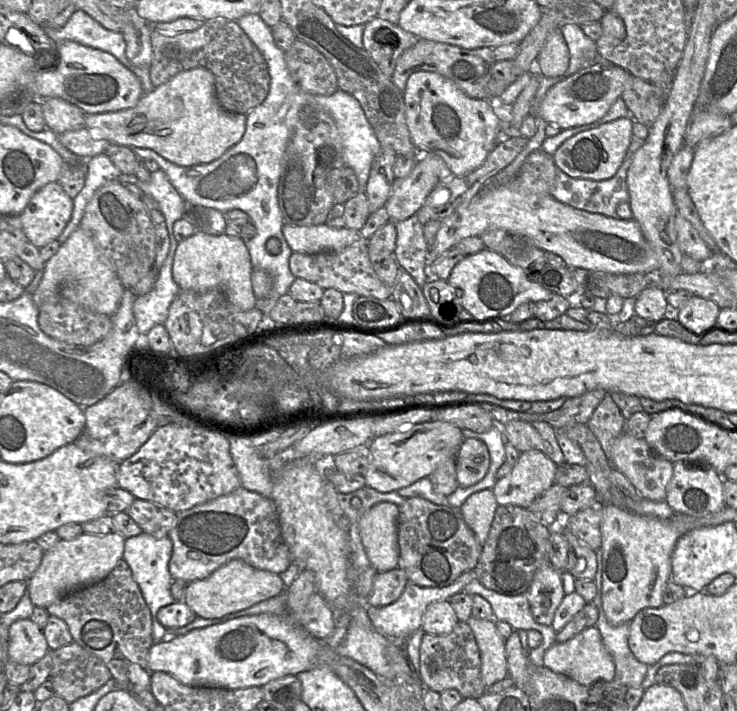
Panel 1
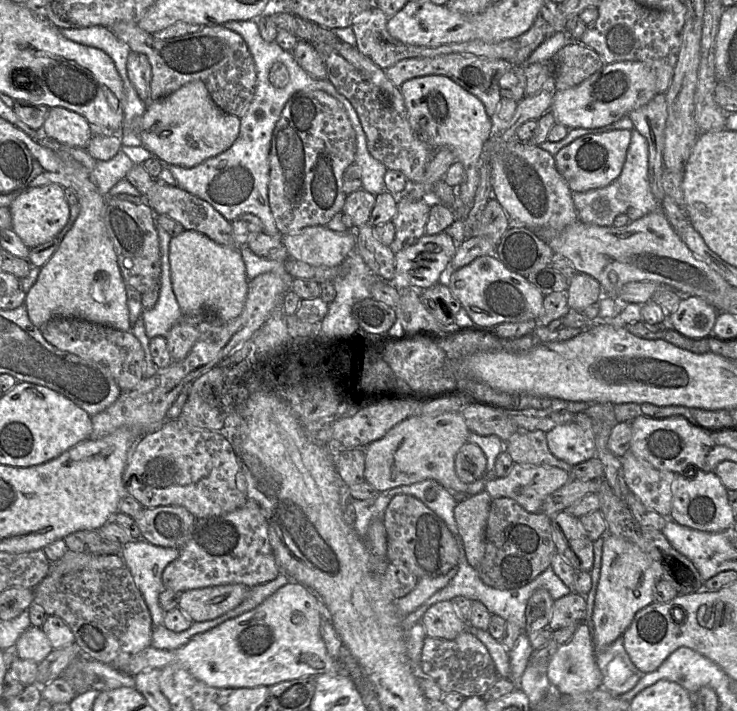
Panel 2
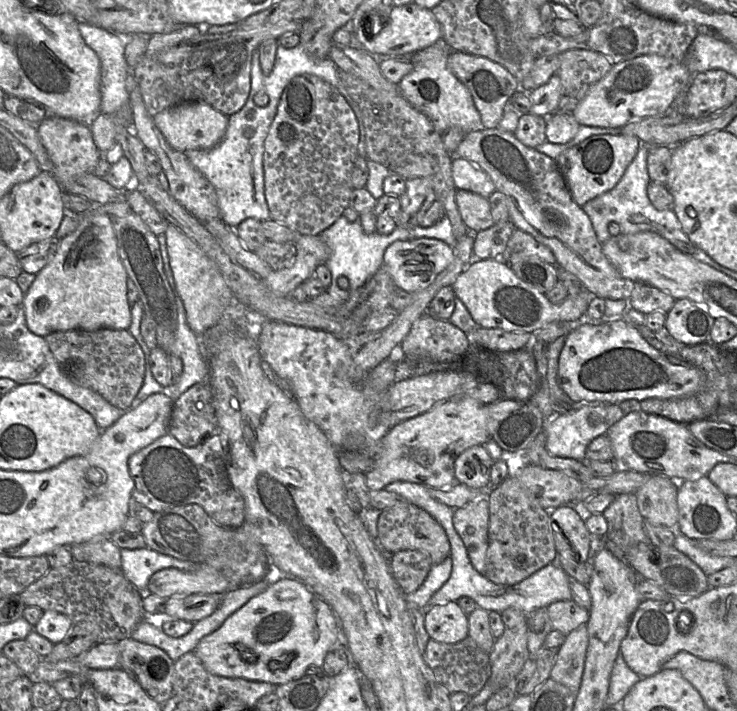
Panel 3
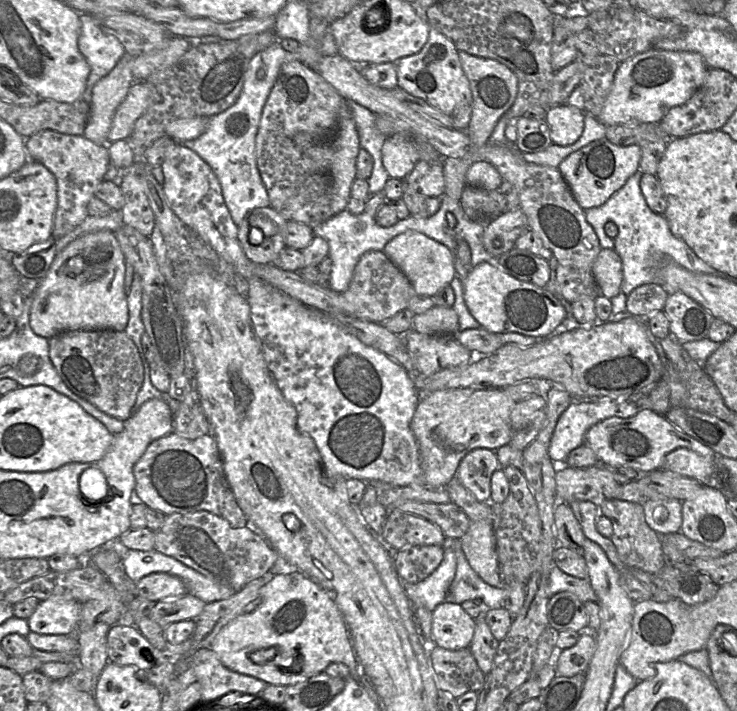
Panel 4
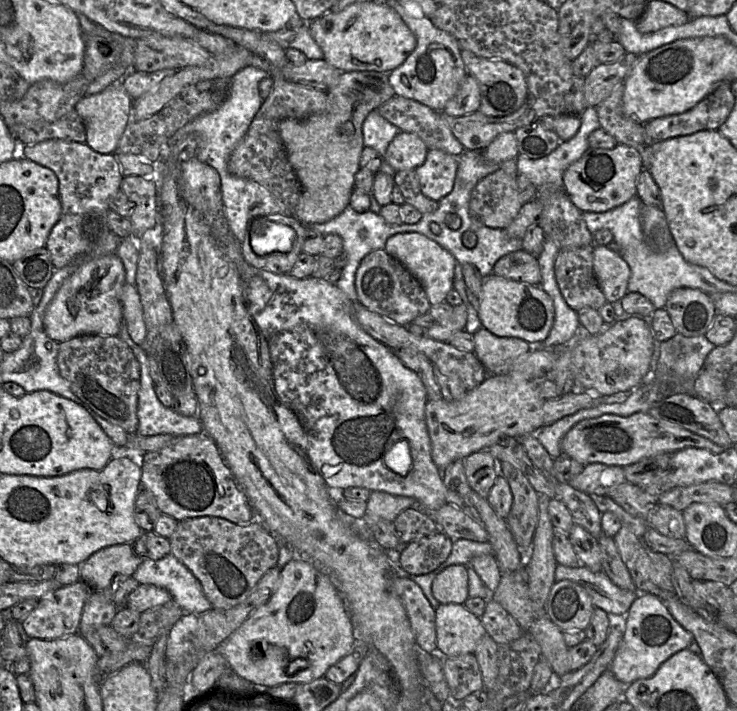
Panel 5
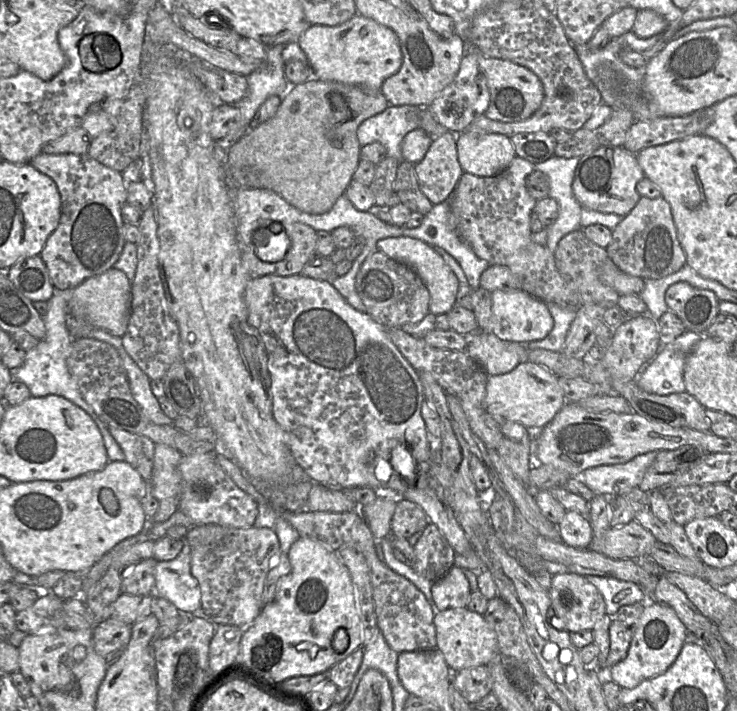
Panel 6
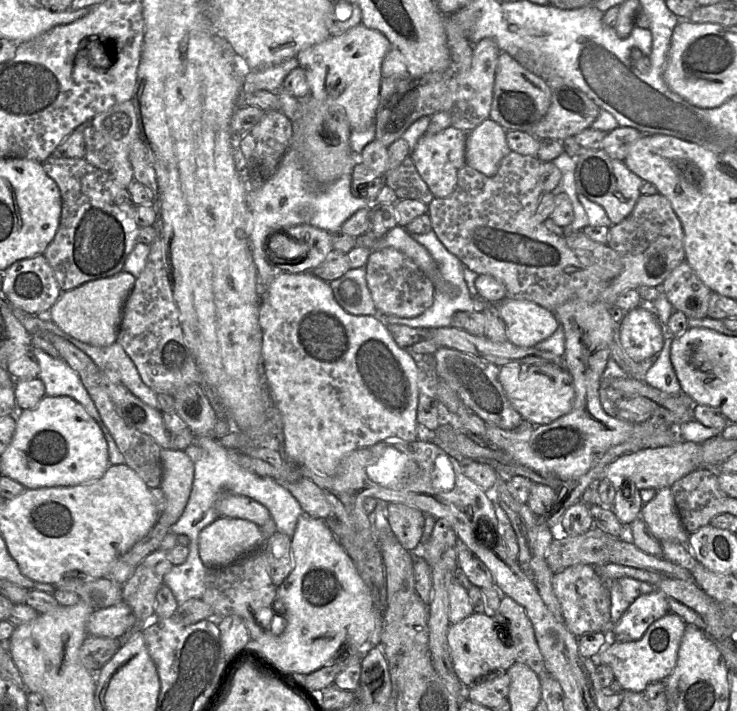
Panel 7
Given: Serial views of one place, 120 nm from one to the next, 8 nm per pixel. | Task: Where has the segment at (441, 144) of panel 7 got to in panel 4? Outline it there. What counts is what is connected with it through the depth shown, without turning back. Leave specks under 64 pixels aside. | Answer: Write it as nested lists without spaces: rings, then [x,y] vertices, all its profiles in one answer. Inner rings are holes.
[[[419,161],[404,180],[418,194],[440,198],[445,193],[443,169],[443,163]]]

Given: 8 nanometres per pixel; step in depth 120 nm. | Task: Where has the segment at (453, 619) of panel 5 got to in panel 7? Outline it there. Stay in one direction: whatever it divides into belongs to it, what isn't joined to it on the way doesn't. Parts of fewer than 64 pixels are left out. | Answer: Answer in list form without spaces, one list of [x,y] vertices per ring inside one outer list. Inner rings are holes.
[[[474,612],[459,623],[451,624],[447,640],[454,671],[465,688],[496,672],[506,672],[515,662],[515,651],[506,631],[501,639],[498,625],[491,613]]]

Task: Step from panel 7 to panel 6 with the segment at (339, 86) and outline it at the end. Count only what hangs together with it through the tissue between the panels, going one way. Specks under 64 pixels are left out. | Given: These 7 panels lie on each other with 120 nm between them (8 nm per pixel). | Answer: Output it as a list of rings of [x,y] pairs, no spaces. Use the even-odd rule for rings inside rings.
[[[359,13],[337,26],[310,25],[297,42],[307,57],[312,76],[325,81],[381,89],[383,82],[398,72],[403,62],[396,33]]]

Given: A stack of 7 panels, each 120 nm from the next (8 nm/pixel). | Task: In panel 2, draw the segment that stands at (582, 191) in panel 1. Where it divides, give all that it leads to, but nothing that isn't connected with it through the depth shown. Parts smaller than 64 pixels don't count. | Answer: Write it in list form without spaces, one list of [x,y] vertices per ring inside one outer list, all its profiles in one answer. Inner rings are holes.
[[[636,130],[631,131],[631,141],[626,160],[618,178],[604,188],[586,192],[572,192],[573,204],[578,219],[586,224],[610,227],[614,219],[625,214],[633,222],[659,209],[649,182],[648,176],[648,143]]]

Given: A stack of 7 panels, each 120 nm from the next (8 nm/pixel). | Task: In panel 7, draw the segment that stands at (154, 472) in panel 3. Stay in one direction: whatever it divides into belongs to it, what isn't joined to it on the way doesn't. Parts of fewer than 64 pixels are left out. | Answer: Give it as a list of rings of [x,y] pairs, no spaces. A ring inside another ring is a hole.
[[[234,494],[222,495],[216,509],[220,517],[248,520],[259,527],[272,519],[269,510],[259,502]]]

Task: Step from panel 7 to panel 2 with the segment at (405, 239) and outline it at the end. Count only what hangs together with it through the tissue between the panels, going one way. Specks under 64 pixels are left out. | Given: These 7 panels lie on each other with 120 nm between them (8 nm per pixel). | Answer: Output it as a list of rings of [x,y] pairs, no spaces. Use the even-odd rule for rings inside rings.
[[[447,233],[423,235],[415,244],[395,254],[395,276],[391,283],[399,289],[412,287],[417,290],[424,290],[437,282],[446,284],[444,277],[450,269],[450,261],[455,252],[456,245]]]

